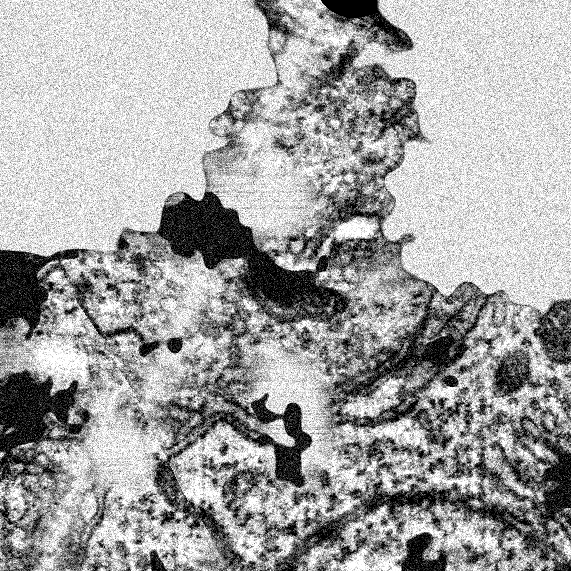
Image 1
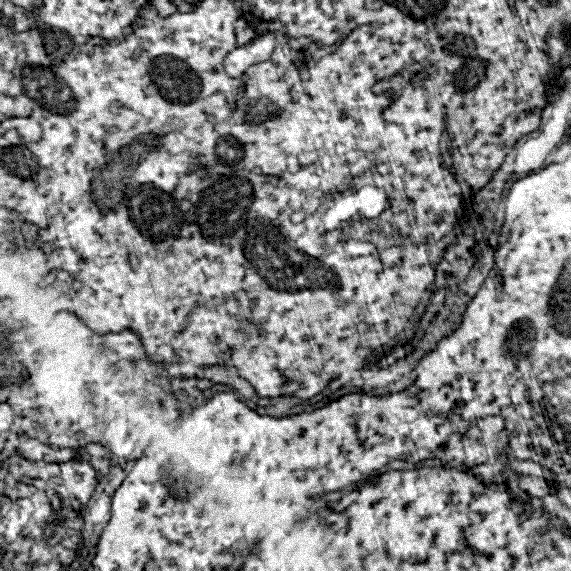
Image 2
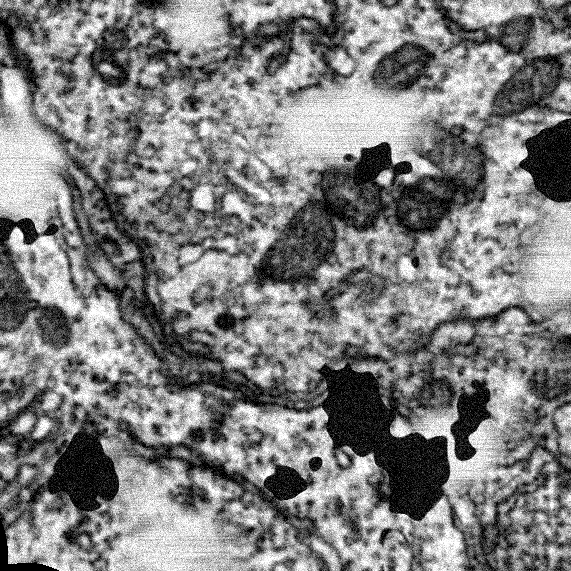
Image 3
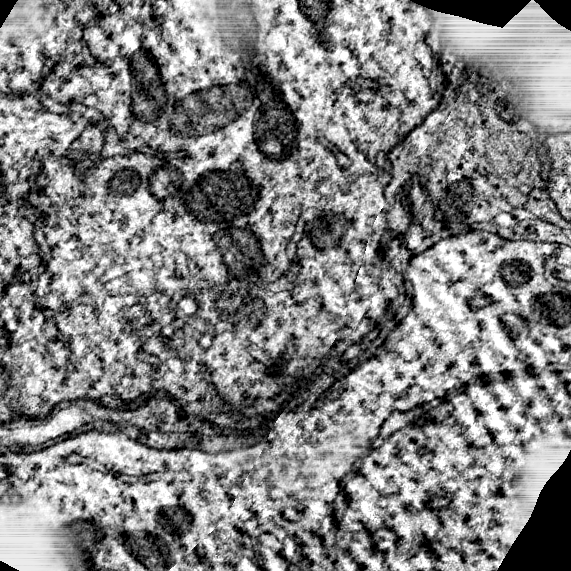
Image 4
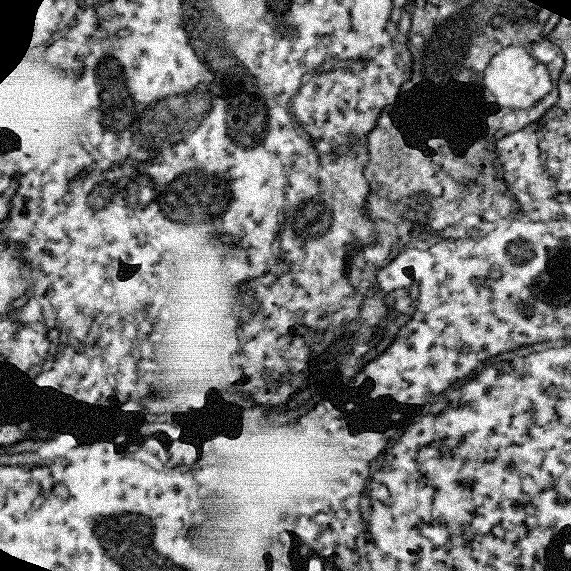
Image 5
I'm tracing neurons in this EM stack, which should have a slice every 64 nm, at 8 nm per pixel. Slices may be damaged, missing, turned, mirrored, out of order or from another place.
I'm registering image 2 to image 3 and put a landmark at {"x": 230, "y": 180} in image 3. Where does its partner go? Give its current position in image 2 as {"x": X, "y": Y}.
{"x": 347, "y": 186}

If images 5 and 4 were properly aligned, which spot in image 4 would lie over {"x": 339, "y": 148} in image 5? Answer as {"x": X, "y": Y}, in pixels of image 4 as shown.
{"x": 361, "y": 162}

